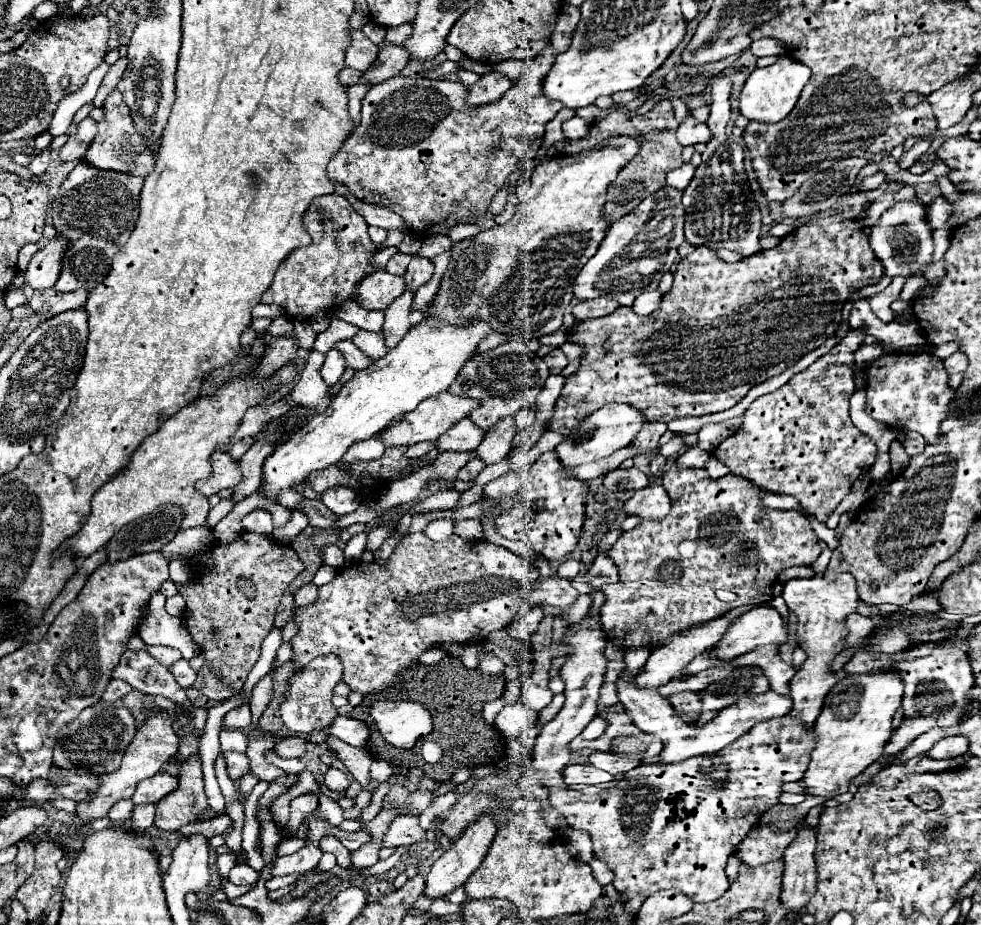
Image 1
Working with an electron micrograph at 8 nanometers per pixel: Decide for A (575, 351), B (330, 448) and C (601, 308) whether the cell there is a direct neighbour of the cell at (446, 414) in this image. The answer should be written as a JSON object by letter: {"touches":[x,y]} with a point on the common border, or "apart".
{"A":"apart","B":{"touches":[425,400]},"C":"apart"}

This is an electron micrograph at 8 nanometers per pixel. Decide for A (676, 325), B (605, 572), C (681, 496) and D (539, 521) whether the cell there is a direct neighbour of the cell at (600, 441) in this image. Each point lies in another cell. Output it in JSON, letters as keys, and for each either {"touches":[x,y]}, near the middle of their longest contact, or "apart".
{"A":{"touches":[604,405]},"B":"apart","C":"apart","D":{"touches":[558,459]}}

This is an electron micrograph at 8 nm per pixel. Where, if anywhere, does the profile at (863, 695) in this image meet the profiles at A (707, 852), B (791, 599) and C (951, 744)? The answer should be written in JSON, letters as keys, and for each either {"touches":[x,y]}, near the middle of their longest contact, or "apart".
{"A":{"touches":[811,753]},"B":{"touches":[824,701]},"C":"apart"}

